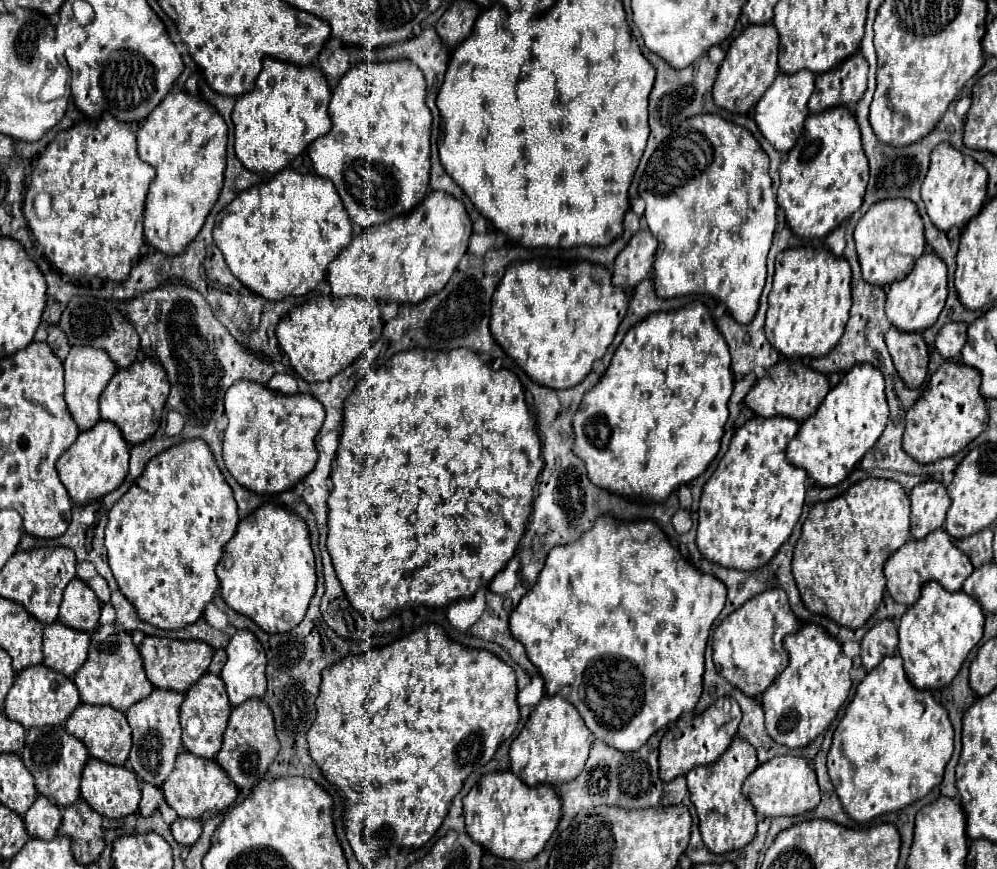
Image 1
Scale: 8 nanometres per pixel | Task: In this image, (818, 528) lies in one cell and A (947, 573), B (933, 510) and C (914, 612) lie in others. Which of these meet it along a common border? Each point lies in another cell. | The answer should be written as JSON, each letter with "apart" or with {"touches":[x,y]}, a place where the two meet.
{"A":{"touches":[887,559]},"B":{"touches":[909,514]},"C":"apart"}

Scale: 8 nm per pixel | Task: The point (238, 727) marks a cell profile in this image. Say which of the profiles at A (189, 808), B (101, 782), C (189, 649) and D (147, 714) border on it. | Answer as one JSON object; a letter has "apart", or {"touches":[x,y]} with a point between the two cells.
{"A":{"touches":[226,773]},"B":"apart","C":"apart","D":"apart"}

